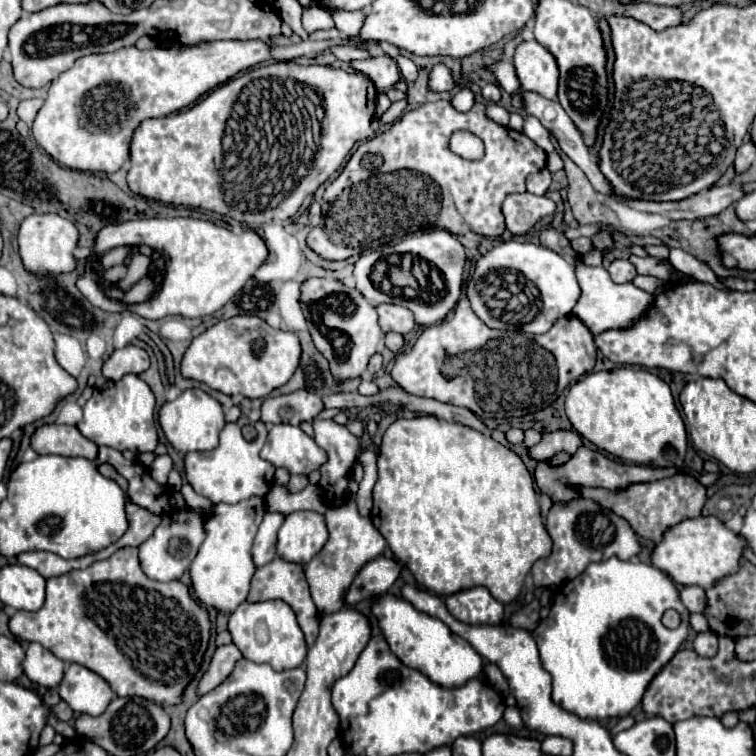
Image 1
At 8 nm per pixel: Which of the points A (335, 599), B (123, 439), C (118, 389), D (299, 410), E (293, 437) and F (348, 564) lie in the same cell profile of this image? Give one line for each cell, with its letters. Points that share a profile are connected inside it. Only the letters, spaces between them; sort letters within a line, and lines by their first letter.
A F
B C
D
E

